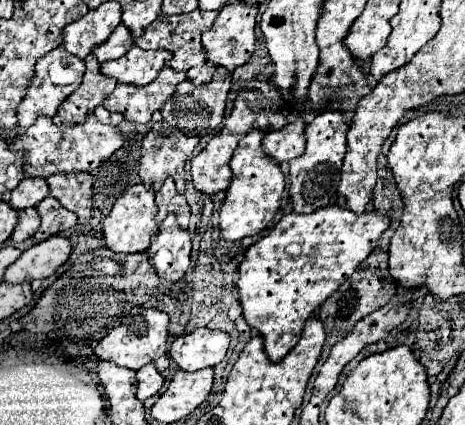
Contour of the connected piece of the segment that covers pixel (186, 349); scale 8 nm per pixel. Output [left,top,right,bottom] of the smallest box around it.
[169,329,229,371]

